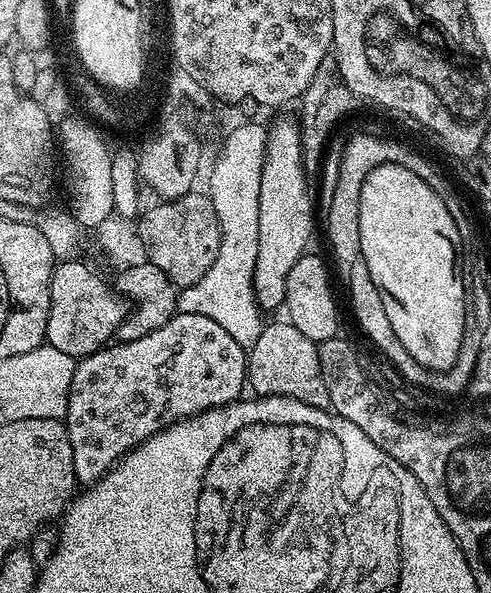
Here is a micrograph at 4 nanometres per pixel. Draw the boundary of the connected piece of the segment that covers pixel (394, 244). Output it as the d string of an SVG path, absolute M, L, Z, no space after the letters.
M383 163L375 167L366 178L363 179L362 190L359 191L359 242L361 242L361 258L367 263L367 271L371 271L371 279L375 279L375 287L379 287L379 295L383 299L383 311L387 311L387 319L391 319L391 327L395 330L395 335L399 335L399 343L407 347L407 351L417 363L424 369L448 371L457 362L457 357L461 353L462 345L466 342L465 324L465 293L464 279L461 274L461 235L457 230L455 219L451 211L439 197L417 175L403 166L396 166L395 163Z

